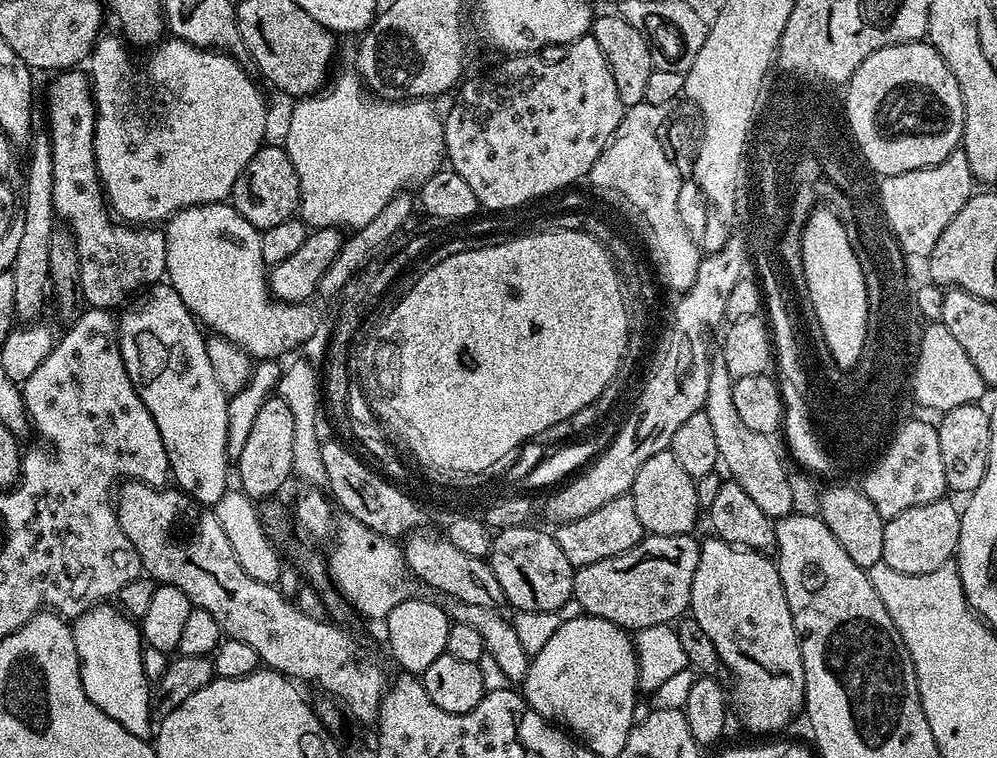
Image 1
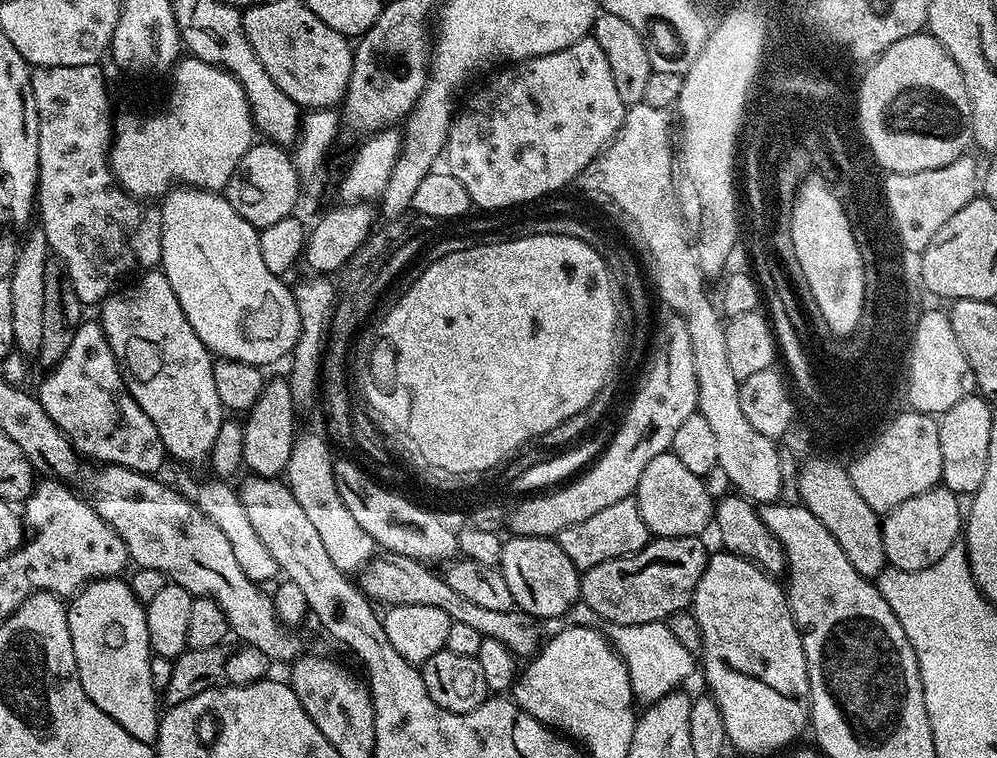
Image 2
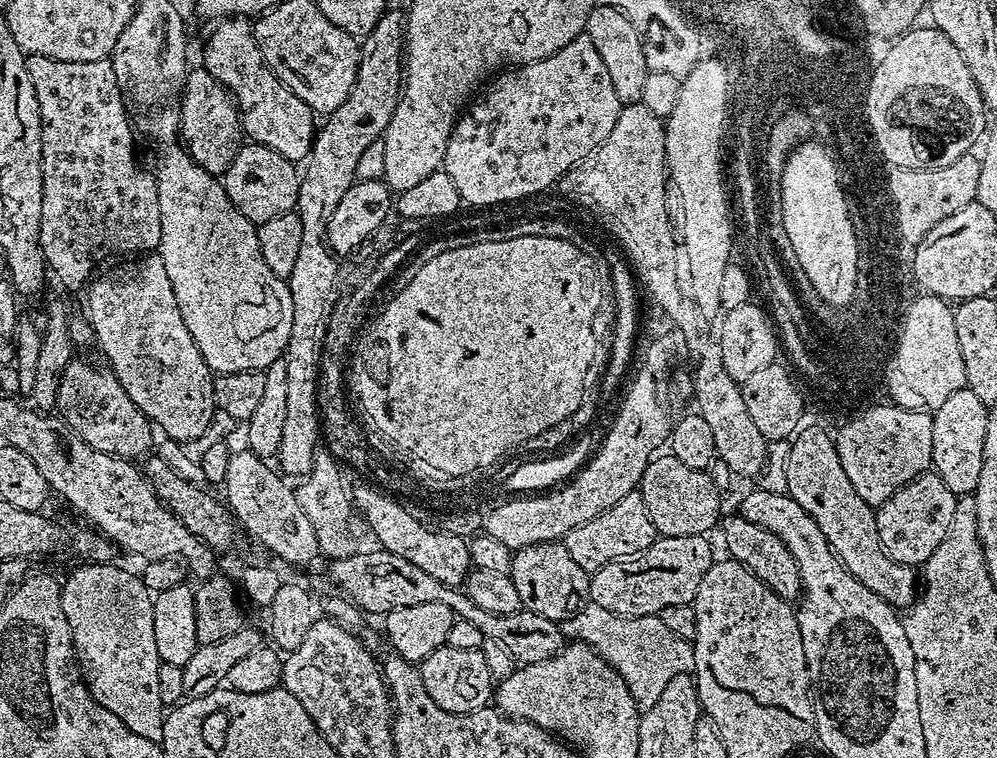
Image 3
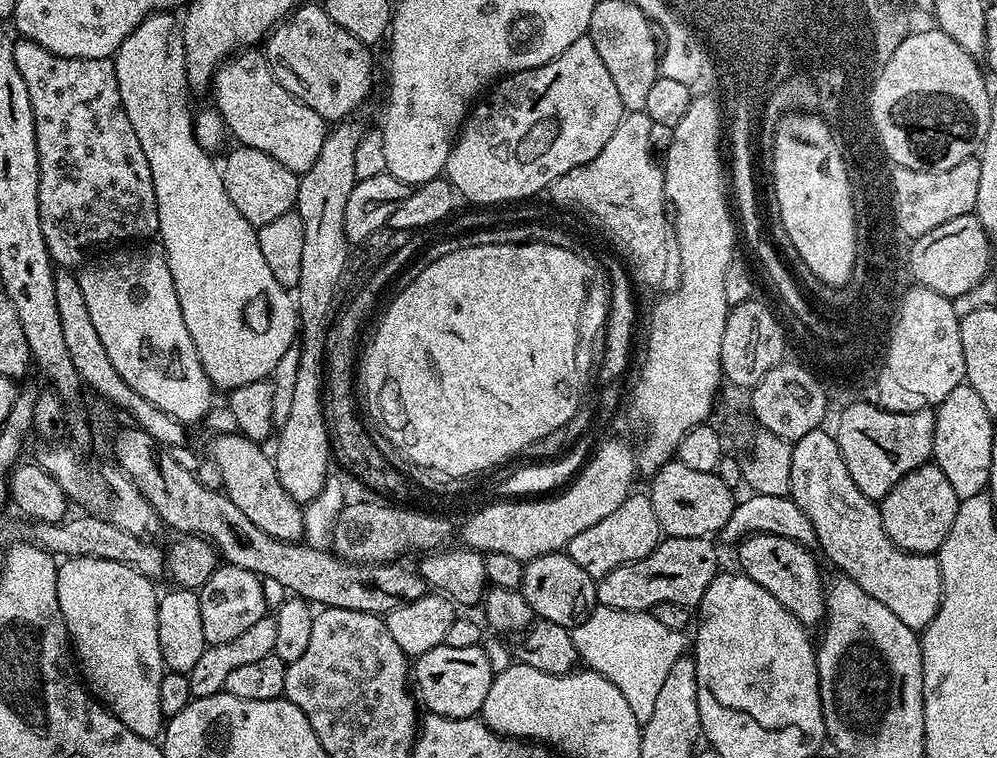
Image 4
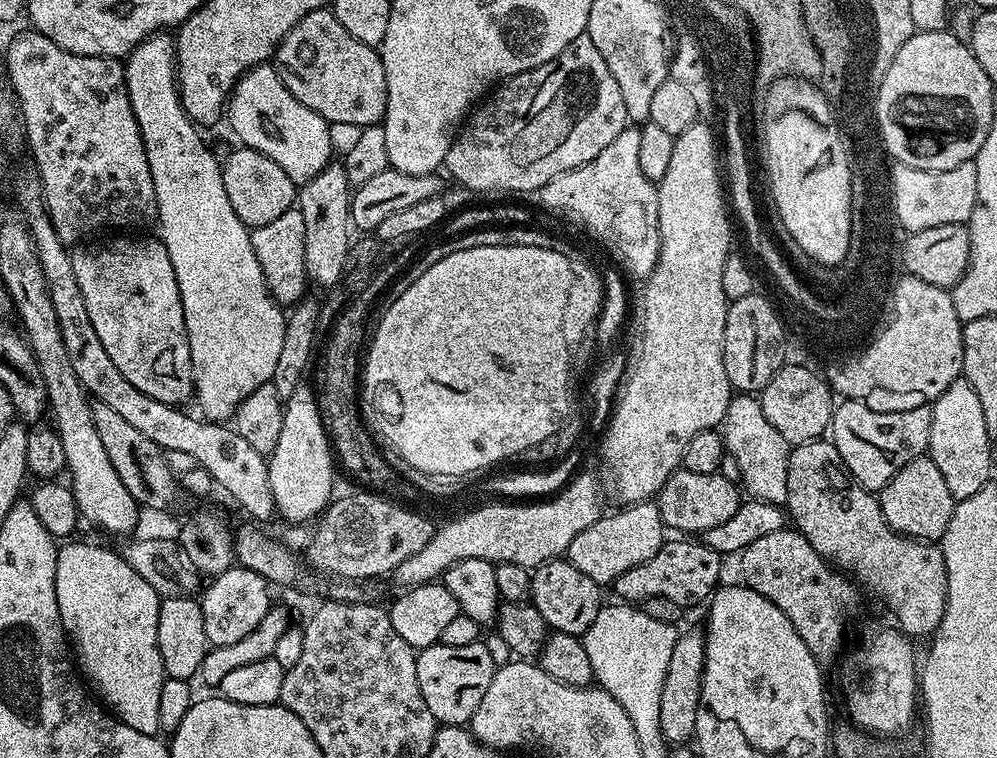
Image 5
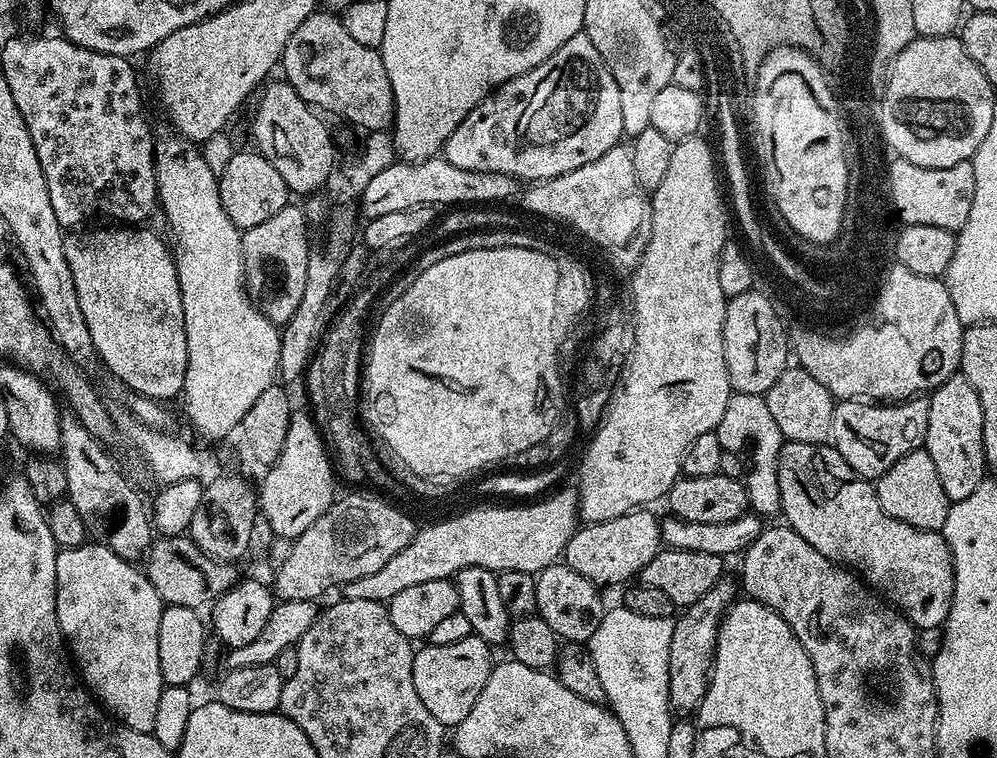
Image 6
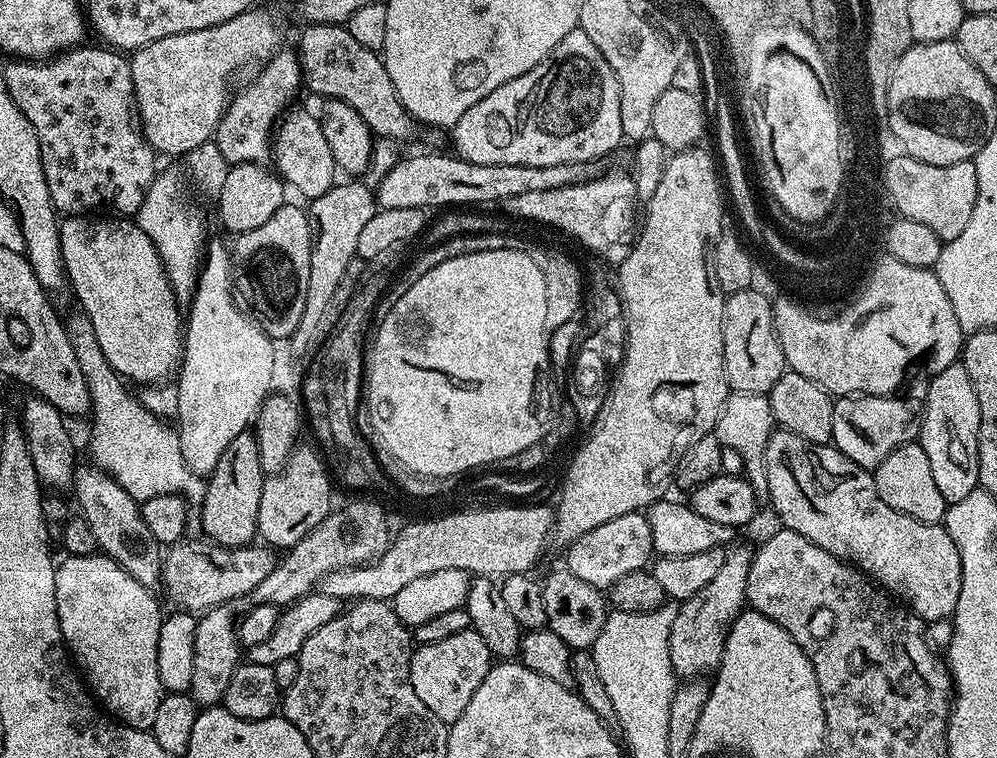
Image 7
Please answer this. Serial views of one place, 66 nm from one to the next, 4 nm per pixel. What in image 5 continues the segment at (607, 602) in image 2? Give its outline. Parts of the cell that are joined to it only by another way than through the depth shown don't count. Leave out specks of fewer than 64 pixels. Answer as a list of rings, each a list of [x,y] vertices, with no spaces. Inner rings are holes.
[[[696,538],[672,539],[661,546],[658,554],[650,558],[650,562],[642,562],[642,566],[634,570],[626,570],[626,574],[616,579],[614,591],[620,595],[617,597],[621,601],[643,602],[655,596],[661,596],[670,598],[670,602],[678,602],[681,609],[688,610],[691,604],[702,603],[703,605],[716,591],[721,583],[721,553],[710,550],[710,546],[706,546]]]

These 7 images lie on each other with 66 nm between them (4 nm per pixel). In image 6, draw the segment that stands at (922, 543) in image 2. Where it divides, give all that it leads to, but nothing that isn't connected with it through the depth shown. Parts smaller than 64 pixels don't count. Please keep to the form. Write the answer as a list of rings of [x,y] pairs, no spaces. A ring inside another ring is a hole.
[[[917,450],[898,458],[886,474],[875,481],[876,497],[890,518],[898,522],[906,522],[918,530],[940,532],[946,522],[950,503],[946,490],[942,490],[942,478],[938,478],[938,470],[934,466],[934,458],[926,450]]]

